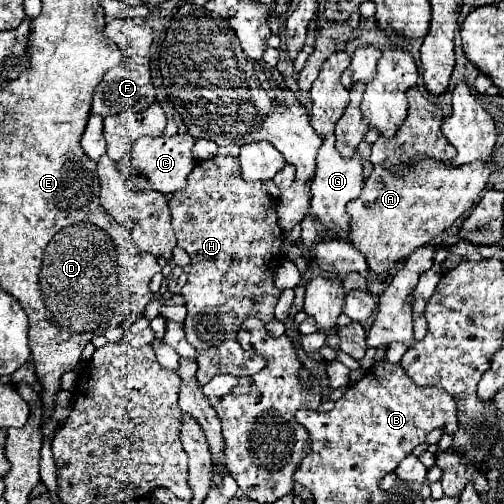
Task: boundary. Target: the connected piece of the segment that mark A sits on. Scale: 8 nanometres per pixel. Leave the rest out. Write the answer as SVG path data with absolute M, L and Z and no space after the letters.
M426 159L410 165L402 177L396 177L388 171L388 163L376 165L374 173L362 187L362 193L348 203L348 241L366 257L370 273L386 275L398 261L408 259L412 251L432 241L472 209L478 203L492 169L492 163L482 161L464 167L450 167Z

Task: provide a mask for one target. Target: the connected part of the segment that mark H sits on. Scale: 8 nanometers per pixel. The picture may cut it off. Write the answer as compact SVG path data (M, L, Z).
M236 157L198 161L188 179L188 187L172 195L170 209L178 247L190 255L192 265L180 293L188 307L186 339L198 353L198 383L204 385L220 373L254 375L266 363L260 355L240 347L236 331L248 317L270 323L282 293L274 287L274 271L282 259L282 231L276 223L274 203L264 183L248 183L240 177Z

